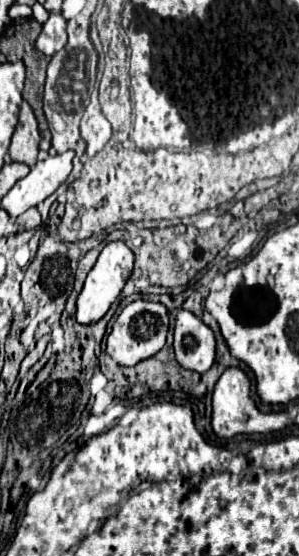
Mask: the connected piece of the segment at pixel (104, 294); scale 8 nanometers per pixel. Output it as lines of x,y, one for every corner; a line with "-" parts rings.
111,241
103,247
103,251
101,251
95,267
89,271
83,291
77,299
77,321
79,323
83,323
83,325
97,323
109,311
109,307
119,297
121,289
125,287
125,283
133,271
133,261
135,261
135,255
123,241

